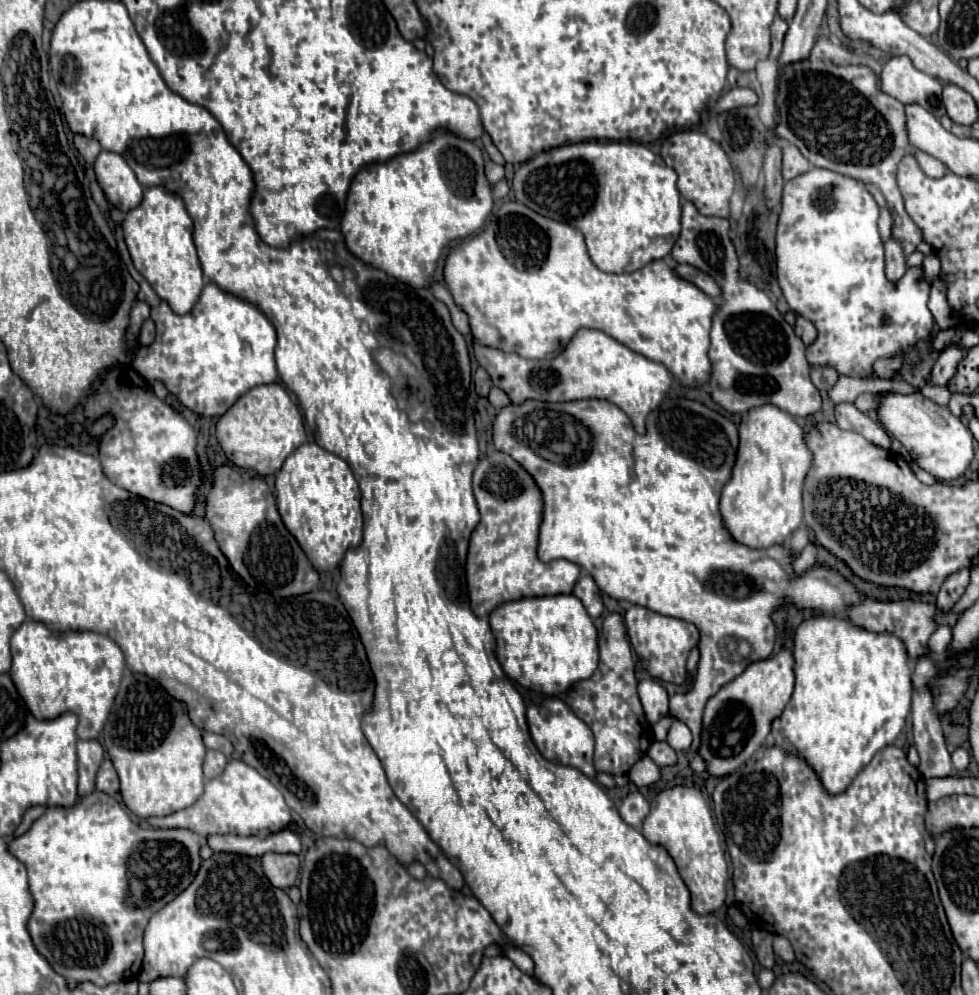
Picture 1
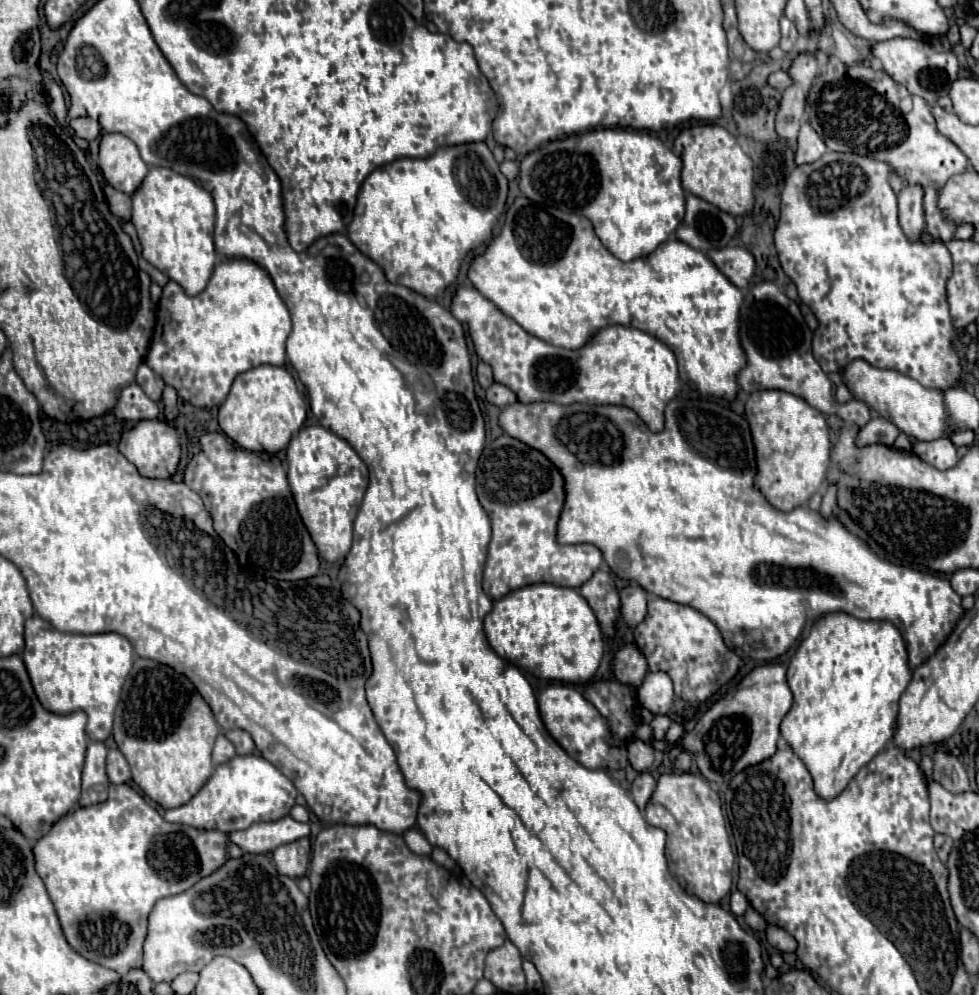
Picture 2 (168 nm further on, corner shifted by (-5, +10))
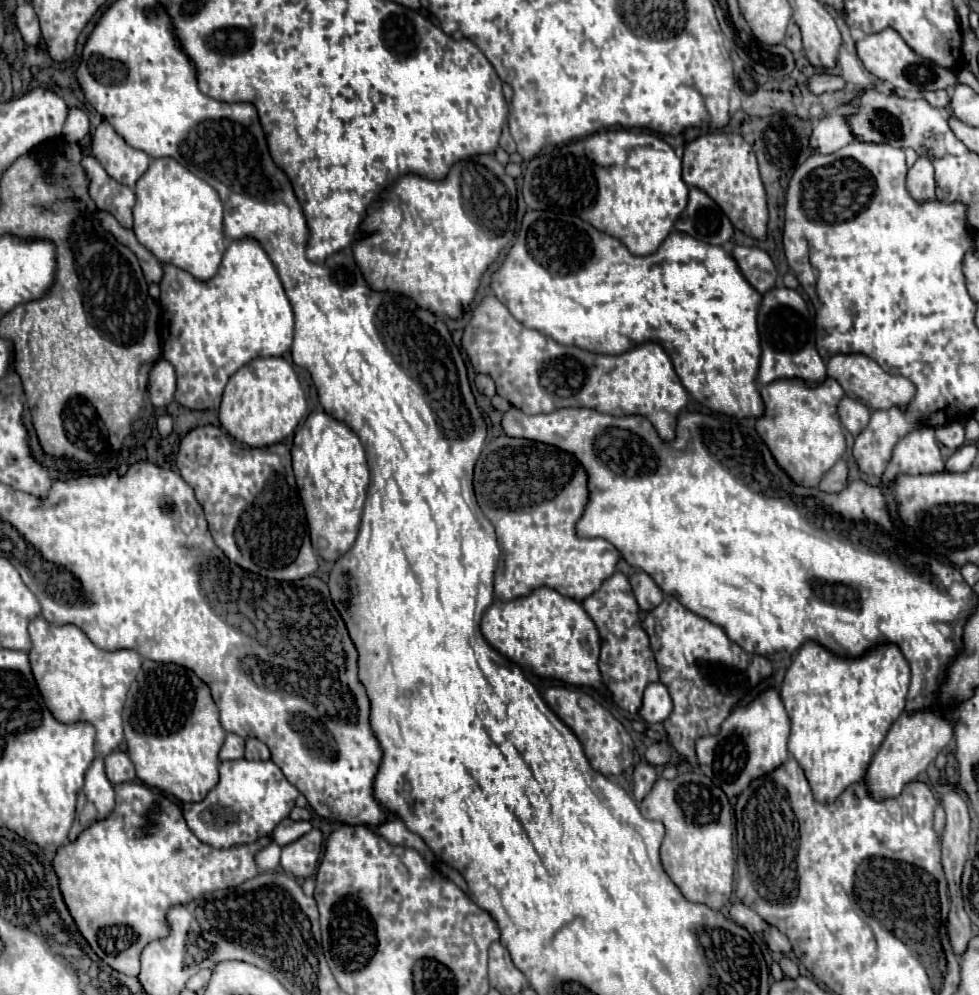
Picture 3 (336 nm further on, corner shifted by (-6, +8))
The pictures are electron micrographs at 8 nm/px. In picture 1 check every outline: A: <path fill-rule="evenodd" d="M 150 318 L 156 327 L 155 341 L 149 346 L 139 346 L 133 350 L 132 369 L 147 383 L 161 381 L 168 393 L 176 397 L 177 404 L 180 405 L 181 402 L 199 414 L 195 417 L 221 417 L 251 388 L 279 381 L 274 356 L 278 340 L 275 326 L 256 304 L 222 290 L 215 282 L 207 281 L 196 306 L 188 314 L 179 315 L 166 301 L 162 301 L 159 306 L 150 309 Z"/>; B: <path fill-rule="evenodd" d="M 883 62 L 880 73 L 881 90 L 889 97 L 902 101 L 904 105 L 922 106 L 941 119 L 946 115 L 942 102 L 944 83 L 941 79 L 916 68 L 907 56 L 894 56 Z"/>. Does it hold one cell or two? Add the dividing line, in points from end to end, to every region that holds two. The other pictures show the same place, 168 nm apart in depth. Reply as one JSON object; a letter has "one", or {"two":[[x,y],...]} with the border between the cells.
{"A":"one","B":"one"}

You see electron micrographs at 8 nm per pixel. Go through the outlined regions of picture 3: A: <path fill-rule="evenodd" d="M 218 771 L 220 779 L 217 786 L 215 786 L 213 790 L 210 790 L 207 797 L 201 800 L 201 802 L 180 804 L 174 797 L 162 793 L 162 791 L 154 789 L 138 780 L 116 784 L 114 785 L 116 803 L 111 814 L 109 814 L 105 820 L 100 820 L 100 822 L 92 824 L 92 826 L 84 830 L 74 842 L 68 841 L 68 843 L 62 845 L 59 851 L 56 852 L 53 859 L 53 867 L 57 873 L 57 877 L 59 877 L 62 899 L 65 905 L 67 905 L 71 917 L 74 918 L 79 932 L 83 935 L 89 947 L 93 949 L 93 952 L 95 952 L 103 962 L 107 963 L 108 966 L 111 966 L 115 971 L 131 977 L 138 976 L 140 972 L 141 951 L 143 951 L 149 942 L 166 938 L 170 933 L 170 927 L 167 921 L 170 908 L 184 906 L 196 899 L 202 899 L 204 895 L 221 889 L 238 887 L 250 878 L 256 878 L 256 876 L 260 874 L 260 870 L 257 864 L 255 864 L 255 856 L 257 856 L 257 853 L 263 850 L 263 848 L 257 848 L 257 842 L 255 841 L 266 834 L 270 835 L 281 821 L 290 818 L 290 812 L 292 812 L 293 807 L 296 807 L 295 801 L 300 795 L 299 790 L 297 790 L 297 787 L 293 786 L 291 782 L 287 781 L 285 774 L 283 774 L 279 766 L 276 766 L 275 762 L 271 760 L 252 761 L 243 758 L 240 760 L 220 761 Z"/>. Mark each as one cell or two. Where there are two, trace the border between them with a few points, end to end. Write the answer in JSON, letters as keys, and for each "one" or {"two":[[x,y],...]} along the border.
{"A":{"two":[[181,804],[181,811],[186,825],[202,841],[218,848],[254,842]]}}

